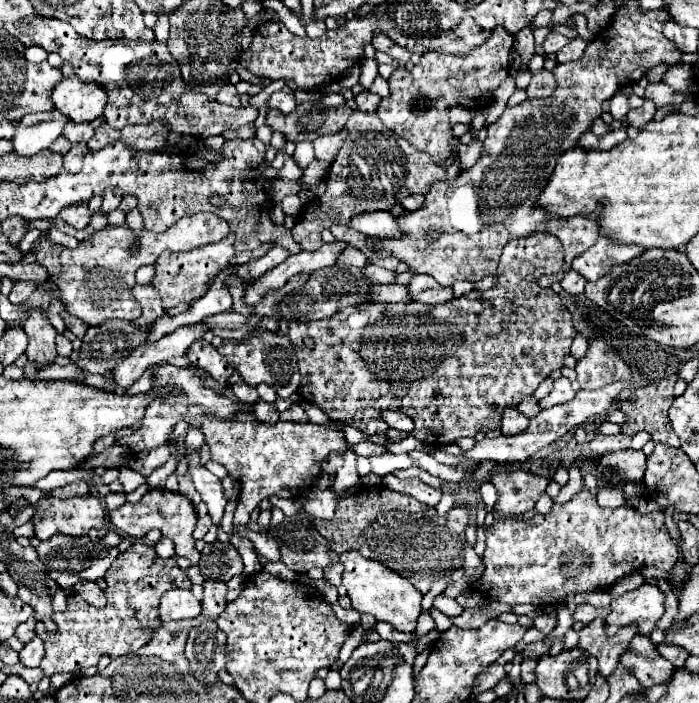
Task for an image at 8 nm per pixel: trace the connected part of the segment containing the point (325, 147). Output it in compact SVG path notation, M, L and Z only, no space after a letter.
M340 130L336 134L330 134L330 136L320 136L316 138L312 144L314 144L314 152L316 152L316 158L322 160L322 162L332 162L338 154L338 150L344 146L344 142L348 140L348 130Z

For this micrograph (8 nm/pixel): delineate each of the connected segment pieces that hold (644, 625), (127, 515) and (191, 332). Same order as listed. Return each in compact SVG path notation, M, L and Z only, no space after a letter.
M642 584L638 590L626 592L612 600L610 614L606 618L606 636L614 636L624 626L636 626L638 634L650 634L662 614L664 614L664 594L658 590L658 586Z
M156 488L156 490L148 490L140 502L132 504L132 502L126 502L122 504L120 508L116 510L110 510L110 522L122 530L126 536L134 536L134 538L142 538L148 530L152 528L158 528L162 532L162 536L170 538L176 546L176 556L184 556L188 558L192 564L198 562L200 558L200 552L194 548L194 538L192 538L192 532L194 532L194 526L196 526L196 510L194 510L194 504L178 494L178 492L170 492L170 490L164 490L164 488Z
M204 322L180 326L178 330L166 334L164 338L146 342L146 344L138 346L136 350L132 350L130 356L124 358L112 374L122 388L130 388L144 374L144 370L148 366L184 356L186 350L192 346L192 342L200 340L206 332L208 332L208 324L204 324Z

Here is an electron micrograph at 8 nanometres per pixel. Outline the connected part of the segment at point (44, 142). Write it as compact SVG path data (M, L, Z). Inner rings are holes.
M58 110L26 114L18 122L16 134L12 138L14 152L32 156L32 154L38 154L40 150L50 148L50 144L62 134L66 120L68 118L64 114L60 114Z

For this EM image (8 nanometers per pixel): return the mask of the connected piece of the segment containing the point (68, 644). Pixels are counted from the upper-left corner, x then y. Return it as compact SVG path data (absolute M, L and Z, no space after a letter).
M132 542L130 552L118 556L108 572L106 580L106 606L90 606L82 596L70 594L66 612L54 612L52 620L56 632L46 638L46 654L40 668L46 676L56 672L80 672L96 666L102 656L108 654L110 660L136 652L144 642L148 642L148 630L160 626L158 602L164 592L172 588L190 588L190 578L178 568L174 558L160 558L148 544Z

